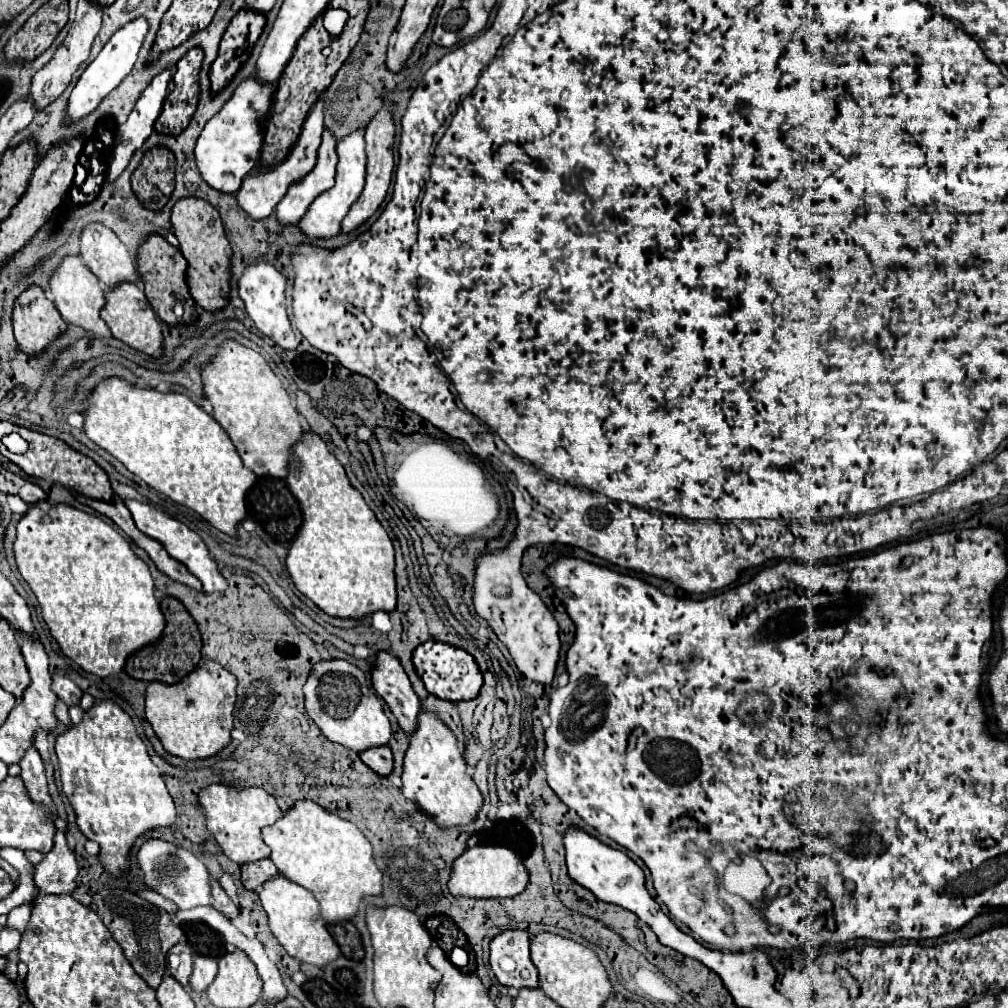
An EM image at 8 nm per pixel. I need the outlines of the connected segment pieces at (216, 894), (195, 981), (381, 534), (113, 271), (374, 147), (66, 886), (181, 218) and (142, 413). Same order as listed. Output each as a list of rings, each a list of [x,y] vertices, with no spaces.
[[[212,880],[212,906],[230,920],[240,914],[240,908],[228,898],[228,894],[222,890],[222,886],[216,880]]]
[[[196,956],[194,960],[194,972],[190,976],[190,988],[196,992],[204,992],[210,982],[216,978],[218,962],[210,956]]]
[[[306,432],[300,444],[294,446],[294,468],[286,482],[290,492],[300,502],[304,522],[292,542],[286,558],[286,568],[294,586],[310,598],[320,610],[336,618],[364,618],[378,610],[392,612],[396,608],[396,574],[394,574],[394,546],[378,522],[362,494],[350,484],[342,464],[328,452],[326,444],[312,432]]]
[[[88,224],[80,236],[80,244],[82,260],[90,272],[106,284],[106,288],[114,288],[124,282],[140,282],[136,260],[110,228]]]
[[[382,108],[380,116],[376,116],[370,122],[370,126],[366,128],[364,140],[366,140],[366,186],[364,186],[364,192],[362,192],[360,200],[352,204],[352,210],[344,218],[342,232],[352,232],[352,230],[360,228],[370,216],[376,214],[376,210],[380,208],[380,204],[384,202],[384,198],[388,194],[388,188],[390,188],[390,182],[392,182],[392,170],[394,170],[394,152],[392,152],[394,120],[392,120],[392,112],[388,108]]]
[[[56,828],[54,848],[36,866],[34,884],[42,894],[72,894],[76,890],[78,860],[62,828]]]
[[[182,198],[172,208],[172,228],[180,242],[182,256],[188,260],[188,286],[194,302],[208,312],[224,310],[230,292],[232,248],[228,246],[218,210],[200,198]]]
[[[120,378],[104,380],[94,390],[90,404],[92,406],[84,412],[84,432],[94,444],[110,452],[156,492],[198,512],[220,532],[232,538],[238,536],[238,524],[246,520],[248,514],[246,494],[256,484],[256,474],[242,464],[242,458],[238,456],[232,440],[210,414],[206,414],[184,394],[162,394],[150,388],[136,388]]]

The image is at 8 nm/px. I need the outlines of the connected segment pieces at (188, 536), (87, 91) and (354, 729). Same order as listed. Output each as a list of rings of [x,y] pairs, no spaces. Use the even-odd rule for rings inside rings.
[[[126,498],[124,504],[126,504],[126,508],[130,510],[130,514],[132,514],[132,518],[134,518],[138,530],[144,532],[144,534],[150,536],[150,538],[162,542],[162,546],[168,550],[168,554],[170,554],[172,558],[176,558],[178,562],[182,562],[182,564],[202,582],[202,586],[204,586],[206,592],[220,592],[220,590],[226,590],[226,588],[228,588],[228,582],[226,582],[224,576],[220,574],[216,562],[212,560],[212,556],[210,556],[210,552],[208,552],[208,548],[206,548],[206,544],[202,542],[202,538],[200,538],[196,532],[192,532],[190,528],[186,528],[182,522],[170,518],[168,514],[156,510],[154,504],[144,504],[144,502],[130,500],[130,498]]]
[[[136,18],[132,20],[130,24],[126,24],[124,28],[120,28],[110,40],[108,44],[102,48],[102,52],[98,54],[98,58],[82,72],[82,76],[78,78],[70,98],[68,98],[68,106],[66,106],[66,118],[64,118],[64,124],[74,124],[78,120],[84,120],[88,114],[92,114],[98,104],[104,100],[104,96],[116,88],[124,76],[128,76],[128,72],[132,70],[136,58],[138,58],[138,50],[142,46],[142,40],[148,32],[148,22],[144,18]]]
[[[322,660],[314,664],[310,678],[304,686],[304,696],[306,696],[308,716],[318,724],[318,728],[330,742],[360,752],[362,762],[370,766],[378,776],[392,774],[394,758],[390,748],[386,746],[392,736],[390,720],[384,714],[382,698],[374,692],[374,688],[366,680],[366,674],[358,666],[344,660]],[[368,748],[376,748],[376,750],[368,750]]]

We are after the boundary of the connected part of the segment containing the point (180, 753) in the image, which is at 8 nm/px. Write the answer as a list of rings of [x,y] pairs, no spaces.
[[[202,660],[198,670],[194,670],[186,680],[180,684],[162,684],[162,682],[150,682],[146,688],[146,720],[150,722],[154,734],[162,742],[164,750],[172,756],[178,756],[182,760],[204,760],[210,756],[216,756],[230,744],[230,730],[232,730],[232,710],[236,702],[236,678],[226,668],[222,668],[218,662]]]

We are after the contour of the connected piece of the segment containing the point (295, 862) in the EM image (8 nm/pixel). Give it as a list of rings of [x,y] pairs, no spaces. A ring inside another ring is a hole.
[[[296,802],[280,822],[262,830],[262,838],[270,846],[270,860],[280,874],[314,894],[328,924],[352,920],[362,898],[382,894],[382,872],[374,862],[368,838],[352,822],[326,812],[316,802]]]

